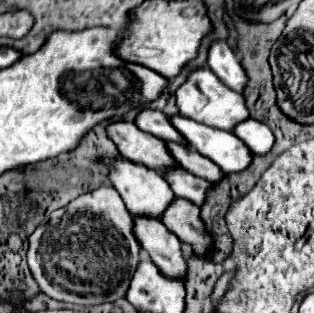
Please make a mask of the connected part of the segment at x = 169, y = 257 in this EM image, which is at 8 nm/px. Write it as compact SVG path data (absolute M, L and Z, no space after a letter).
M132 215L136 227L136 239L140 239L140 247L148 253L148 257L160 267L164 275L184 277L186 261L180 251L180 239L164 227L160 219L138 219Z

